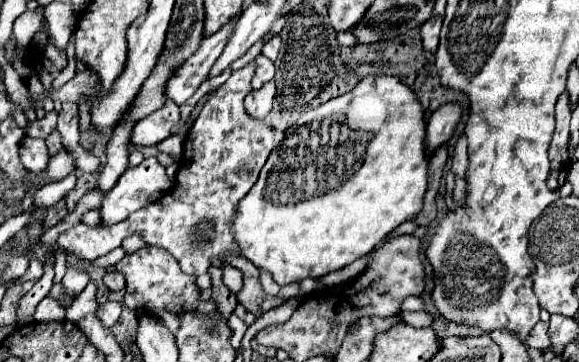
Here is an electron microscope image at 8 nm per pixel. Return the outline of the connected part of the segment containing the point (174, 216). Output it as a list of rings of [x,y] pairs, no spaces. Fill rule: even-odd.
[[[254,62],[244,66],[212,94],[212,98],[202,106],[192,130],[186,136],[182,162],[178,162],[176,182],[174,186],[154,204],[148,204],[130,218],[106,228],[98,230],[94,226],[76,224],[74,228],[62,232],[52,246],[38,242],[36,246],[24,246],[16,254],[26,256],[28,260],[38,260],[42,264],[54,264],[56,252],[64,250],[68,256],[76,256],[78,260],[94,260],[98,256],[108,254],[118,248],[124,238],[132,234],[140,234],[148,246],[158,246],[168,250],[180,264],[186,274],[200,276],[210,268],[212,256],[222,254],[238,254],[238,244],[234,242],[230,230],[230,218],[238,206],[238,200],[250,192],[256,184],[258,174],[274,150],[274,130],[266,120],[256,120],[244,110],[244,96],[252,90],[250,80],[254,76]],[[202,222],[212,222],[212,236],[204,242],[202,248],[194,246],[194,230]]]

